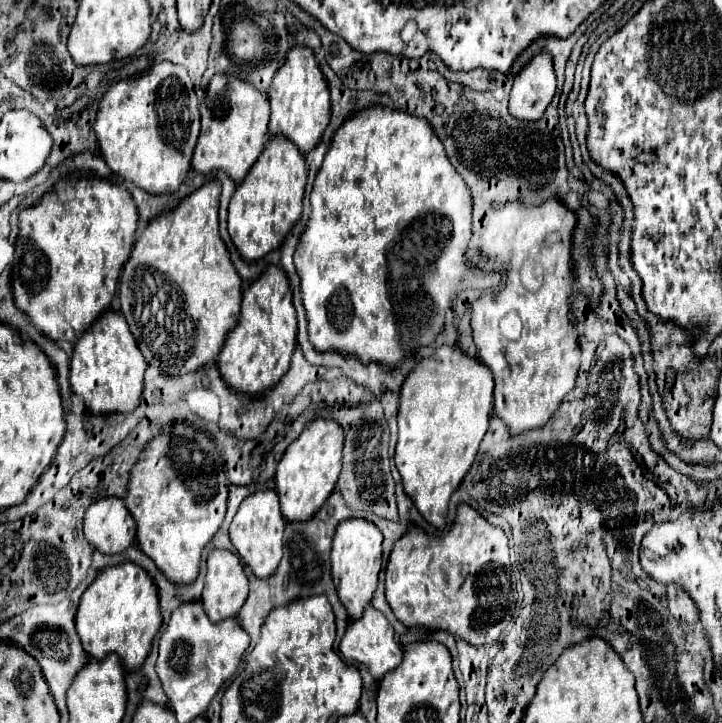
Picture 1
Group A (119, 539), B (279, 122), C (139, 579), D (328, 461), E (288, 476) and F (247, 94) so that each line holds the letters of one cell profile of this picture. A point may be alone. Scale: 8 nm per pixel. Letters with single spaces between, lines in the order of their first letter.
A
B
C
D E
F

